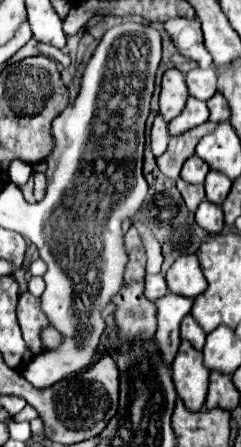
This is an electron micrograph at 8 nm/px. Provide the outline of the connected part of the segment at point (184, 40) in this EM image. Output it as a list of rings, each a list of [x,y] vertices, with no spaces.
[[[170,18],[164,22],[164,30],[170,34],[178,52],[186,58],[192,58],[200,68],[212,66],[212,56],[204,46],[200,22],[186,18]]]

